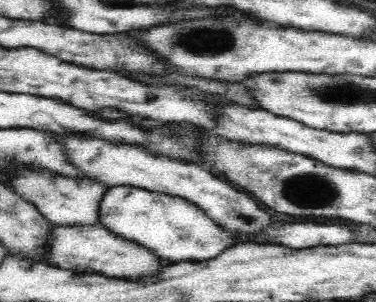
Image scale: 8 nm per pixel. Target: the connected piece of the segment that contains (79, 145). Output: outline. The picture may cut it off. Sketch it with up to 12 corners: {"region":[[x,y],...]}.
{"region":[[52,136],[108,189],[181,197],[234,238],[279,218],[202,166],[140,146]]}

